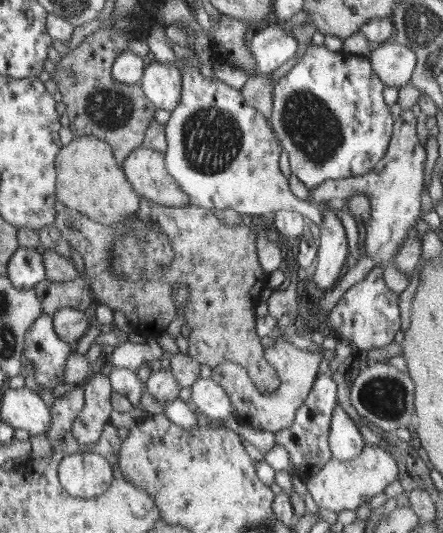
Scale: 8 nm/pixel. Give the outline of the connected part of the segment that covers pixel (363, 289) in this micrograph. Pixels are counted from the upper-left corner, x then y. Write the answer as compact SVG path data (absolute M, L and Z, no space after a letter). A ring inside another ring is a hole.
M376 266L370 270L364 280L350 286L344 292L341 299L328 313L327 327L330 333L366 352L369 349L382 349L392 343L401 328L400 309L398 309L399 295L386 286L384 269Z

